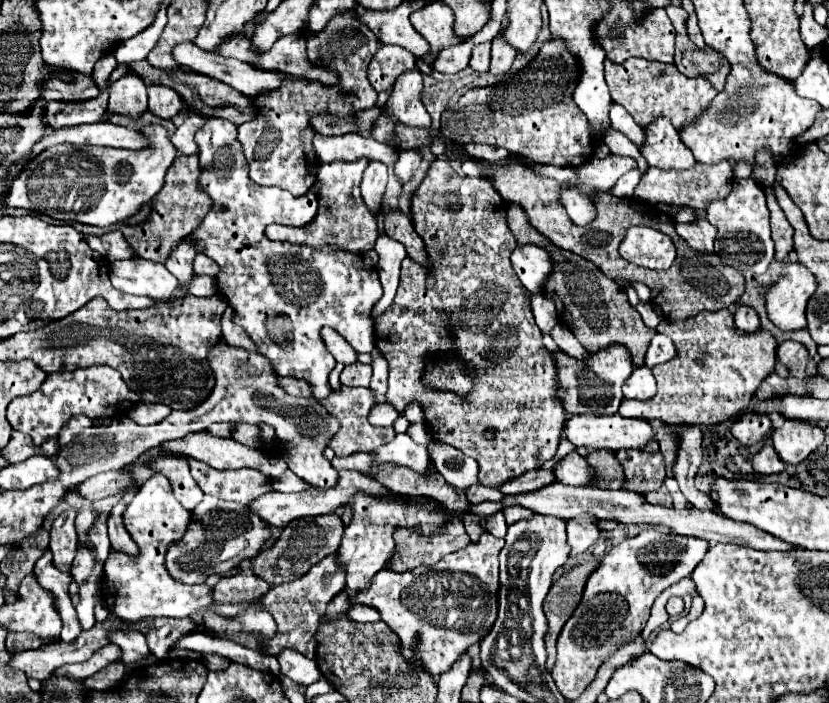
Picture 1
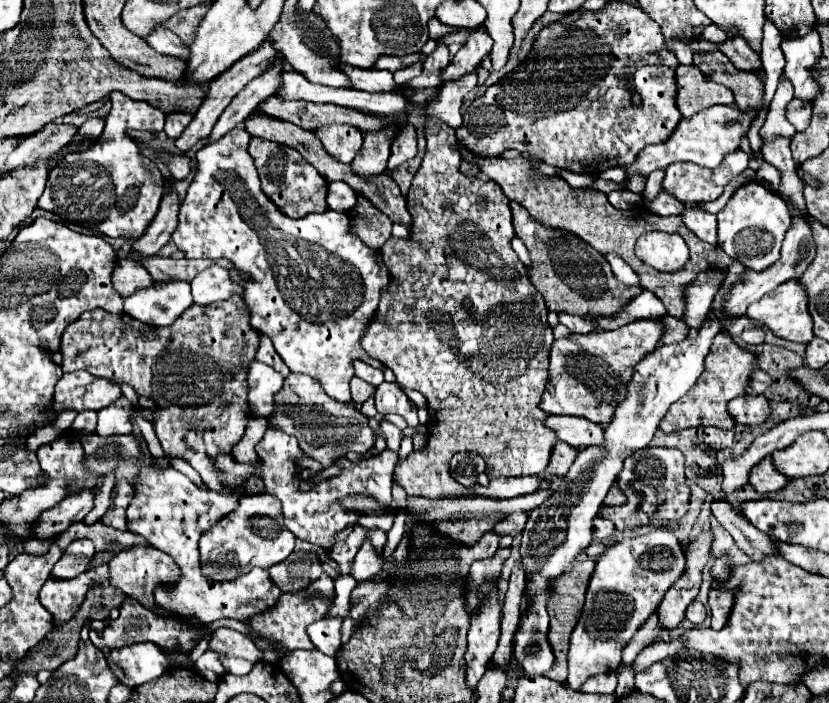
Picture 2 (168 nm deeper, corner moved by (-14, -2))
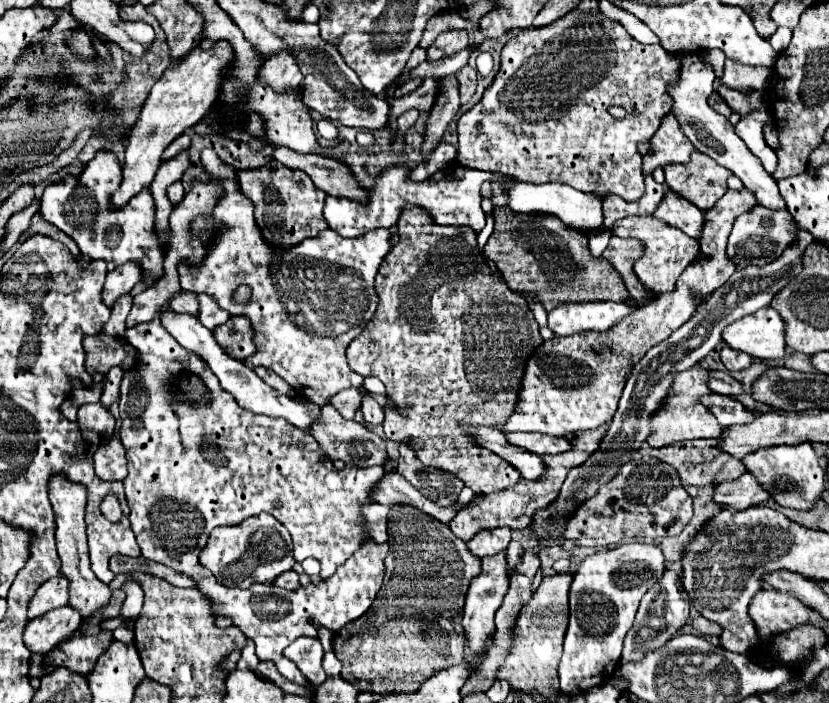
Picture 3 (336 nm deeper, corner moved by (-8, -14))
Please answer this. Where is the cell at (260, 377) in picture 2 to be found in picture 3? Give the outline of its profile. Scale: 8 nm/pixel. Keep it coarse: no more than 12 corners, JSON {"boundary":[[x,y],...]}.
{"boundary":[[172,310],[162,324],[196,352],[238,404],[308,432],[320,406],[274,392],[230,358],[200,320]]}

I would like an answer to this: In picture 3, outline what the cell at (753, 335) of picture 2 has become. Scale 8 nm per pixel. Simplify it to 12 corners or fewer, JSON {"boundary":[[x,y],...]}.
{"boundary":[[720,350],[726,370],[744,370],[750,366],[750,356],[744,352]]}

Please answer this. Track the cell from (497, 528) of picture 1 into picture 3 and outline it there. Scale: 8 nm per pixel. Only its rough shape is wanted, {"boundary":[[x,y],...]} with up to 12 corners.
{"boundary":[[506,552],[482,558],[462,620],[482,654],[508,590]]}

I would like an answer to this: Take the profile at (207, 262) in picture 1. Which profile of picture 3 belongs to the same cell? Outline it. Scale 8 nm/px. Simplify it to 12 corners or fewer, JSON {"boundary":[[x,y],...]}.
{"boundary":[[180,292],[170,300],[178,314],[198,316],[198,300],[192,292]]}

